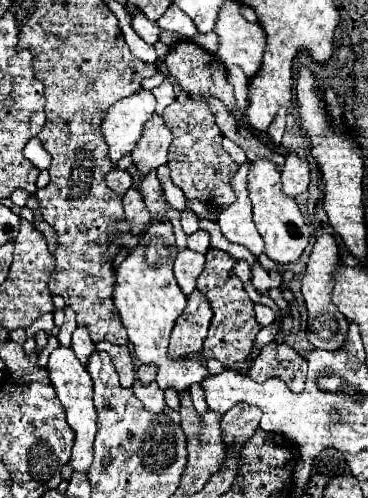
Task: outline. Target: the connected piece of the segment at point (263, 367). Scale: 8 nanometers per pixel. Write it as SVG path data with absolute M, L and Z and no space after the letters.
M266 344L260 356L254 360L248 376L256 382L264 382L270 376L278 376L288 384L292 392L300 392L306 382L306 360L296 354L288 344Z

